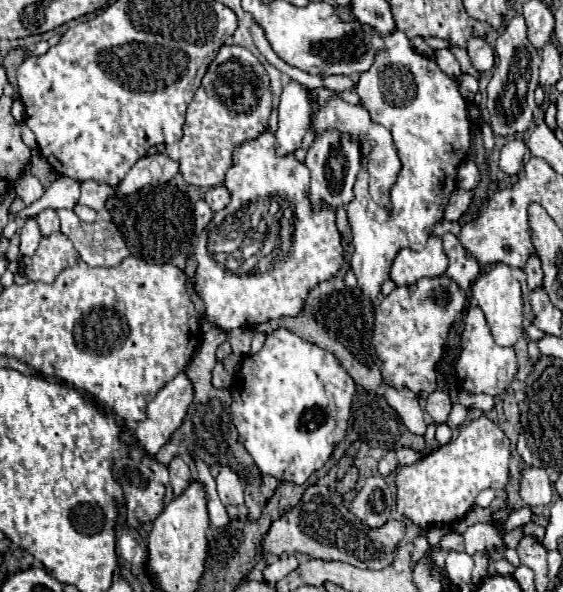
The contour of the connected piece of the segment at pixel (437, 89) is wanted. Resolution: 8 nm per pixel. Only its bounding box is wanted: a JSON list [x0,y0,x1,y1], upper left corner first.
[346,30,472,300]

